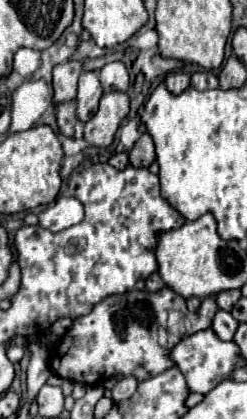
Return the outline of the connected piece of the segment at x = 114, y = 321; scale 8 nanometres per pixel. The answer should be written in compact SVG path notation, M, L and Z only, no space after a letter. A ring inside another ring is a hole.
M163 287L157 293L149 291L129 291L125 295L113 295L105 301L101 301L89 315L77 317L69 333L57 343L51 355L51 369L55 375L83 383L83 385L95 385L101 379L107 377L135 377L139 381L145 381L175 363L171 361L169 353L171 349L183 341L185 337L209 329L213 315L217 313L215 297L209 297L203 301L203 309L197 315L197 321L193 315L189 315L185 299L171 291L169 287ZM177 311L181 325L171 327L171 313ZM159 329L167 333L169 347L161 347L159 343Z

